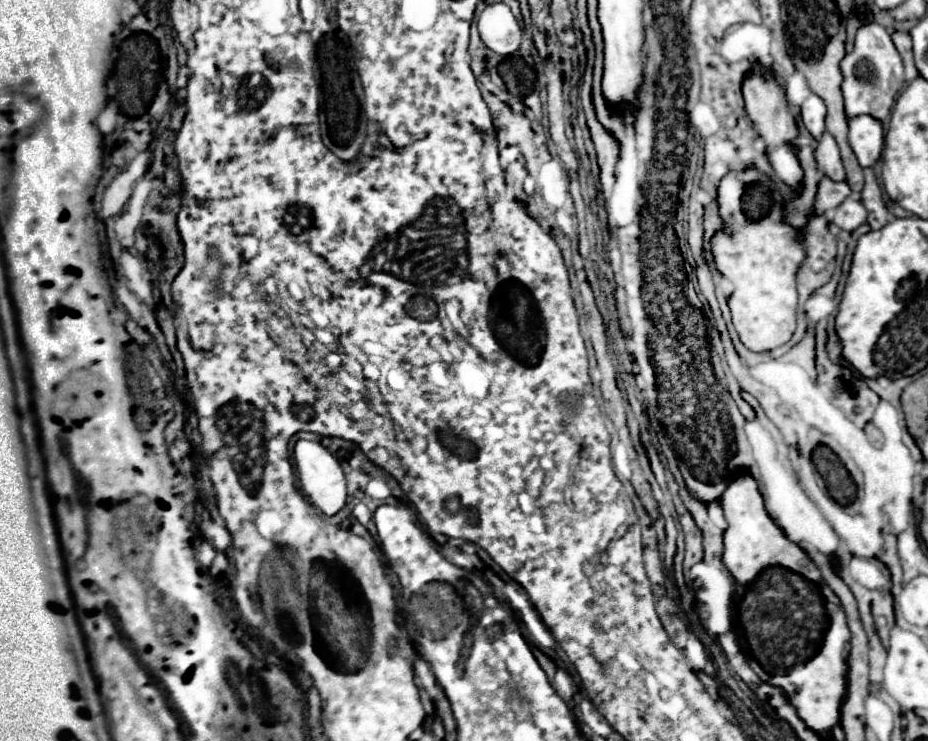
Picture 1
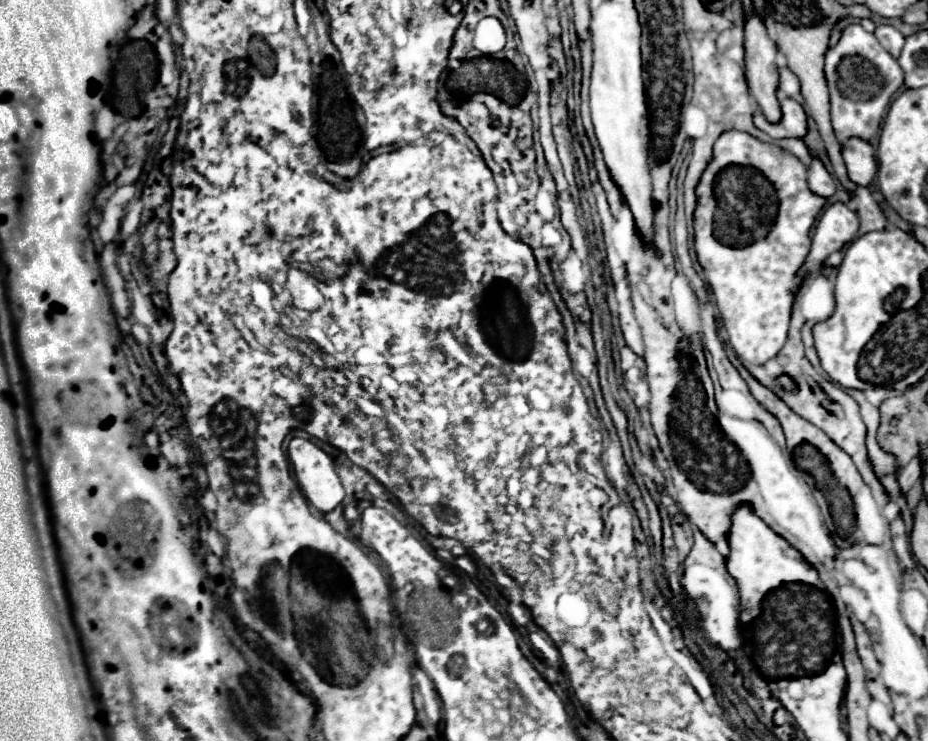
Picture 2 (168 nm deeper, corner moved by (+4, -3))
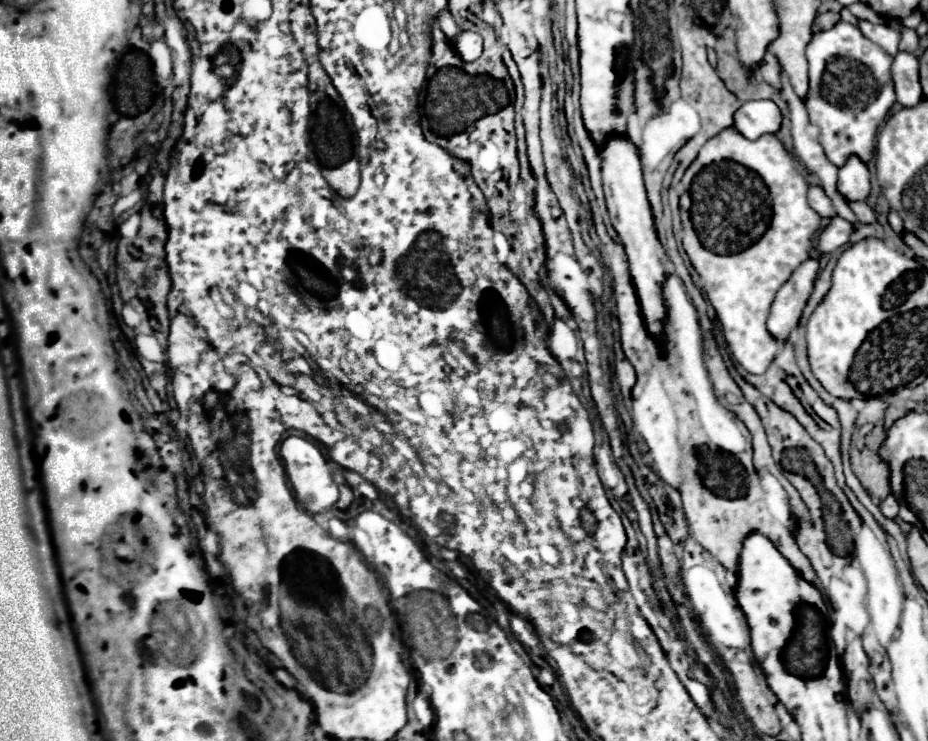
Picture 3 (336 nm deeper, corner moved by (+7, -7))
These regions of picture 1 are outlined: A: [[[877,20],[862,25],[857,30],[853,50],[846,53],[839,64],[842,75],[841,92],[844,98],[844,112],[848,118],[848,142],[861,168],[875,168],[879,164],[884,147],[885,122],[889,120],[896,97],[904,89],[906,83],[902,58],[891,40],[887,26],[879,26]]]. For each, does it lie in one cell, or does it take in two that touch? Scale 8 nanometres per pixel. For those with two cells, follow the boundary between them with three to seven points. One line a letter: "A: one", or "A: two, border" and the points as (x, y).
A: two, border (848, 119), (857, 115), (867, 114), (883, 124)

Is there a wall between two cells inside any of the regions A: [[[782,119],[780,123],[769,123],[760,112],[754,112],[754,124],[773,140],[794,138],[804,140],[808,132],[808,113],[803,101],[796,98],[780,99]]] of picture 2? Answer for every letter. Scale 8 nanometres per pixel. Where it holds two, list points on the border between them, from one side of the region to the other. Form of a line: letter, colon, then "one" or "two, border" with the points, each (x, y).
A: one

